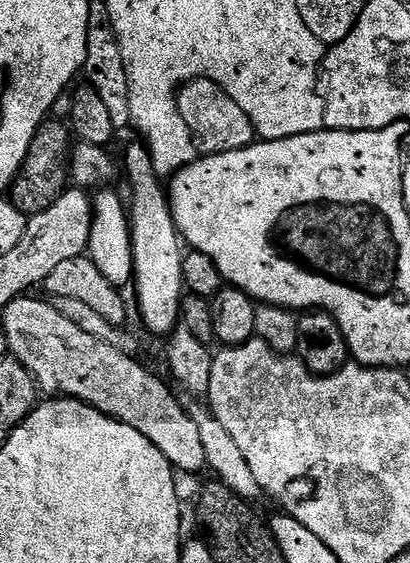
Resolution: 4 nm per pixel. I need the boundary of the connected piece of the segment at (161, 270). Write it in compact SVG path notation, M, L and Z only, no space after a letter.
M135 139L126 149L124 180L132 187L132 201L128 206L134 244L132 289L138 292L138 309L142 312L143 323L154 333L170 335L179 326L182 316L184 245L174 225L167 186L152 163L150 149L141 140Z

